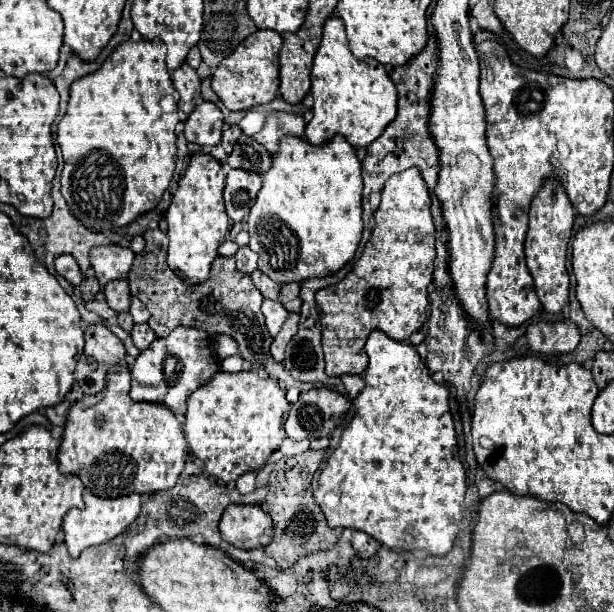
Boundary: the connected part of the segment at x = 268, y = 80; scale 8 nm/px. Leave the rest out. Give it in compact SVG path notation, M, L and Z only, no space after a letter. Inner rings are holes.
M257 30L255 34L247 36L247 40L243 40L243 44L239 44L239 48L235 48L235 52L213 70L213 90L227 110L249 110L251 106L267 104L279 96L279 50L281 34L271 30Z

